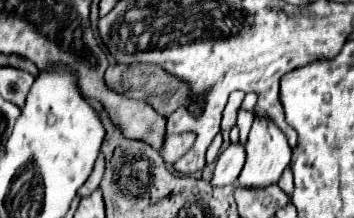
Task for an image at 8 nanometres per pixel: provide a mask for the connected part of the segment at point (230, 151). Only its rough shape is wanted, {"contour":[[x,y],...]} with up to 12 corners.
{"contour":[[232,143],[218,155],[210,185],[236,183],[244,145]]}

